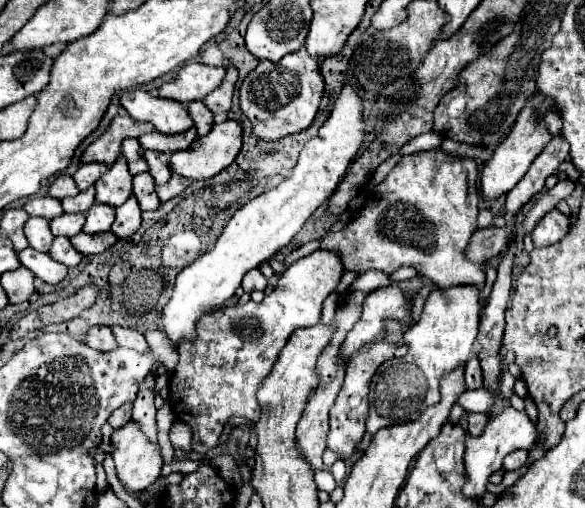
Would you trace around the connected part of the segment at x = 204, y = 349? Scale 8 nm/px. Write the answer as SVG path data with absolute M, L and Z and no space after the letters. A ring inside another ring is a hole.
M316 250L296 260L278 280L274 292L262 302L238 302L208 312L198 320L198 338L178 346L180 362L170 376L170 408L176 408L178 420L192 430L192 449L205 455L220 440L224 424L232 416L244 416L252 422L260 418L256 390L270 374L280 350L296 328L314 326L320 320L324 298L338 286L344 274L336 252Z

